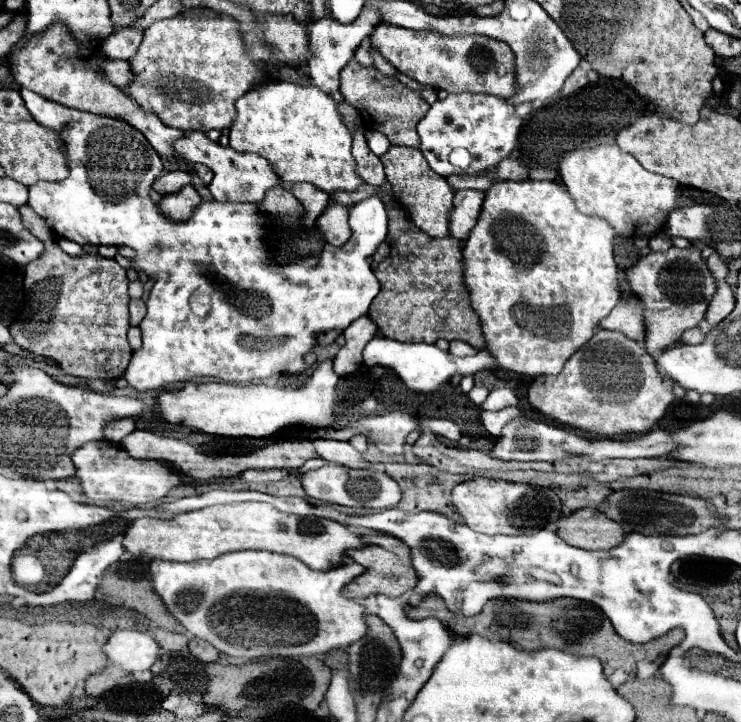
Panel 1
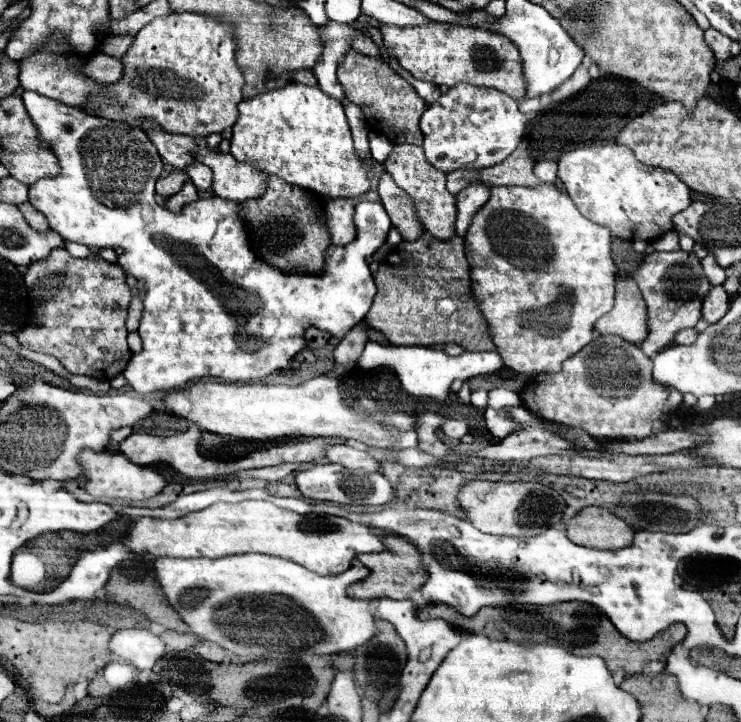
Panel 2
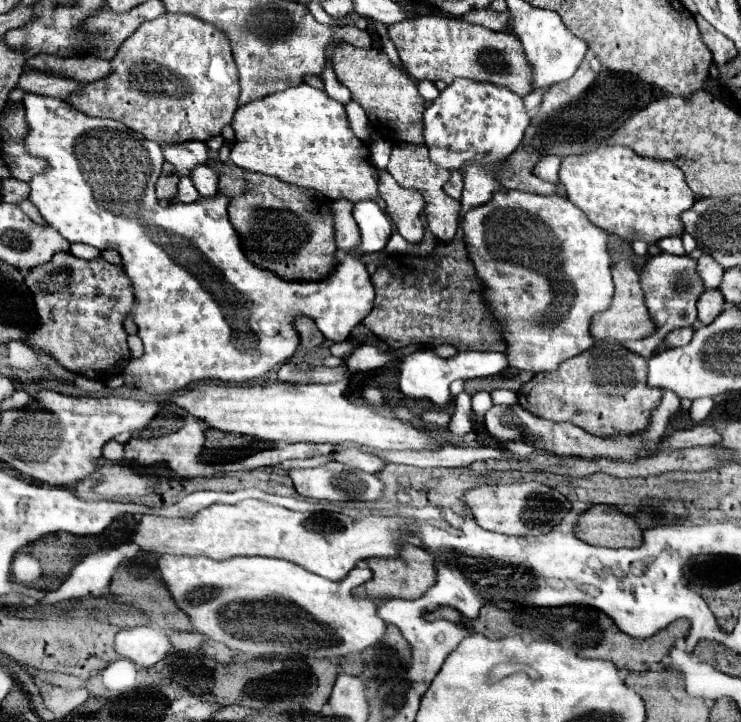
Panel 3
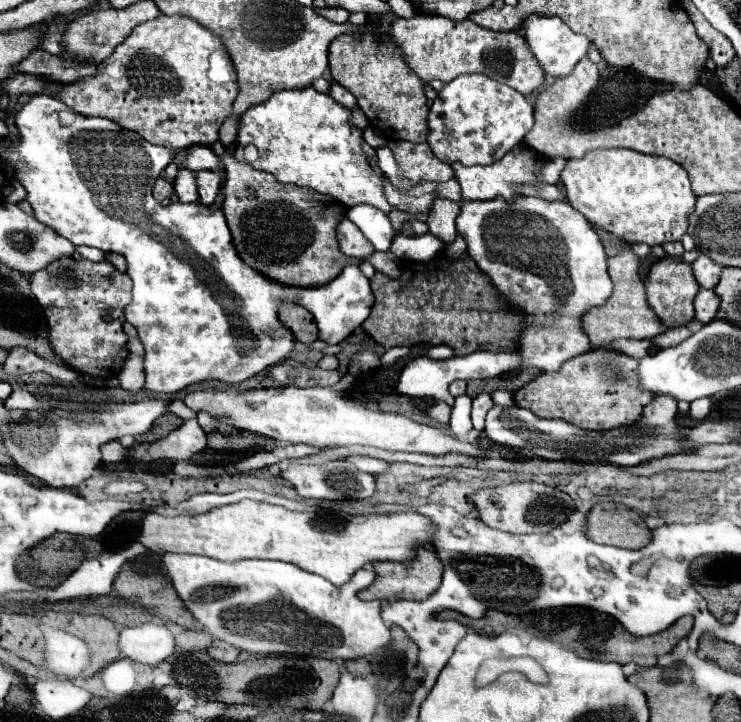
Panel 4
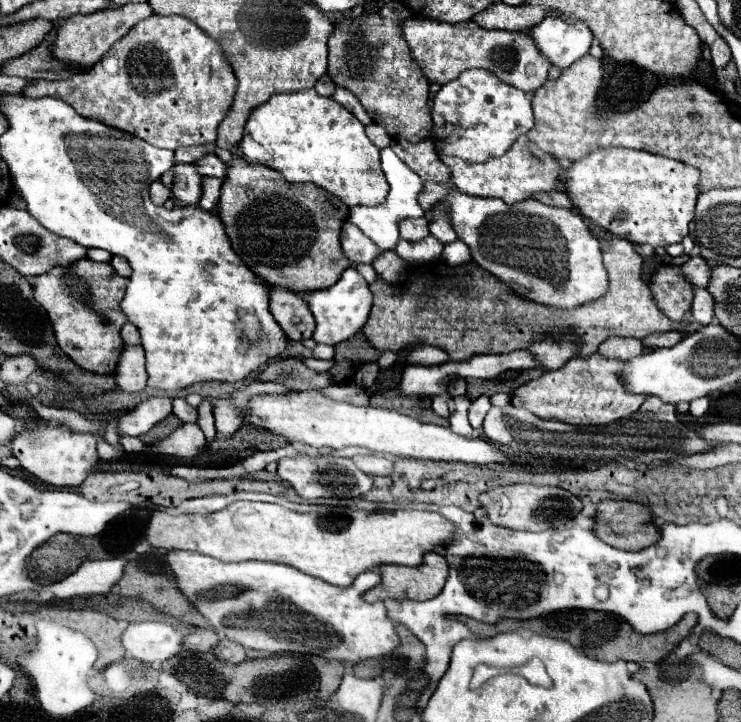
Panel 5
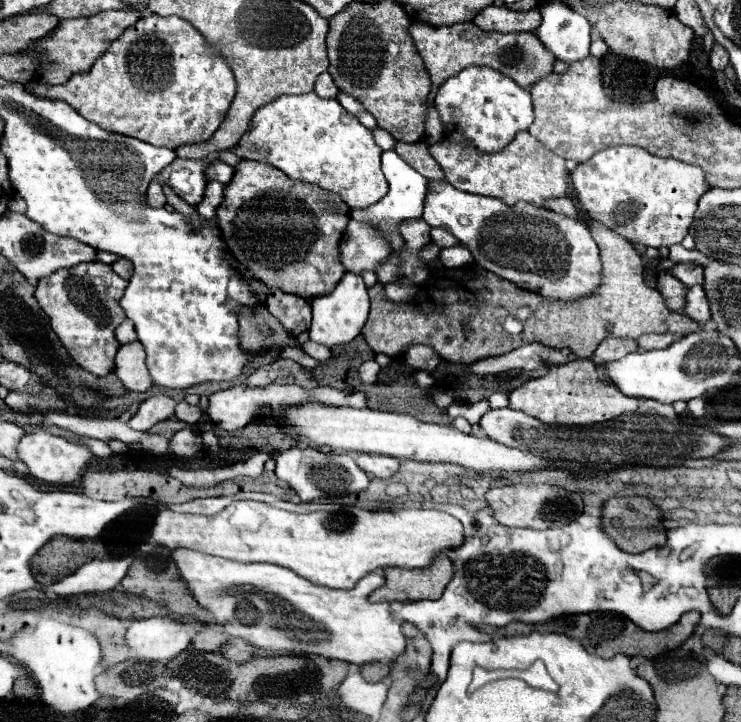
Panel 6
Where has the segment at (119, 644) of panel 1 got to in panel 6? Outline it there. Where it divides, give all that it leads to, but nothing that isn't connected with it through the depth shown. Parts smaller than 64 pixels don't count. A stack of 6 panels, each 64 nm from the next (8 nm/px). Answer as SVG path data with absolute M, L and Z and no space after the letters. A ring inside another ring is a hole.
M170 616L134 620L126 632L126 644L130 646L134 656L150 662L168 662L176 658L192 644L192 638L192 626Z

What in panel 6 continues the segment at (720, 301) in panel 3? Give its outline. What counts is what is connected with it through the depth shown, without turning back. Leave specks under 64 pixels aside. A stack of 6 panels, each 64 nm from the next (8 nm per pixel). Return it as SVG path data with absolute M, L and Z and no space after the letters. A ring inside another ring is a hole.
M696 284L686 290L686 304L684 304L684 314L688 314L692 320L698 324L704 324L710 320L710 308L704 290Z

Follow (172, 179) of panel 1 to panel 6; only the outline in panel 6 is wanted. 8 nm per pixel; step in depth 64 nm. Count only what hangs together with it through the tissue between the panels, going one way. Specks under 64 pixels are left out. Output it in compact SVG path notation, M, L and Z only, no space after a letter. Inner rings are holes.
M156 180L150 182L150 186L148 186L146 206L150 206L150 208L164 208L166 206L166 196L162 192L162 186Z

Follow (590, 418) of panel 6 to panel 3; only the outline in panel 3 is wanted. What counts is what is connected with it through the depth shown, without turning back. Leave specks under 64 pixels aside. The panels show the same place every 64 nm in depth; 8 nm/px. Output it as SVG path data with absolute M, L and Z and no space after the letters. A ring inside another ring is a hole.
M596 342L584 354L564 360L554 374L536 374L518 392L518 402L540 418L572 422L590 434L612 436L642 432L662 394L659 388L648 388L644 358L628 352L622 344Z

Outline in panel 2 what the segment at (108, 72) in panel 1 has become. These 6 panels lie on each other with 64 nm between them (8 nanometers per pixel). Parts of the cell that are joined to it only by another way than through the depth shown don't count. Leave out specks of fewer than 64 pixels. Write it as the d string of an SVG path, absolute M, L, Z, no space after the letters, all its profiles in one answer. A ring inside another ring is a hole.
M92 54L80 68L88 78L92 78L98 84L112 84L120 80L122 76L122 64L118 58L104 56L104 54Z

